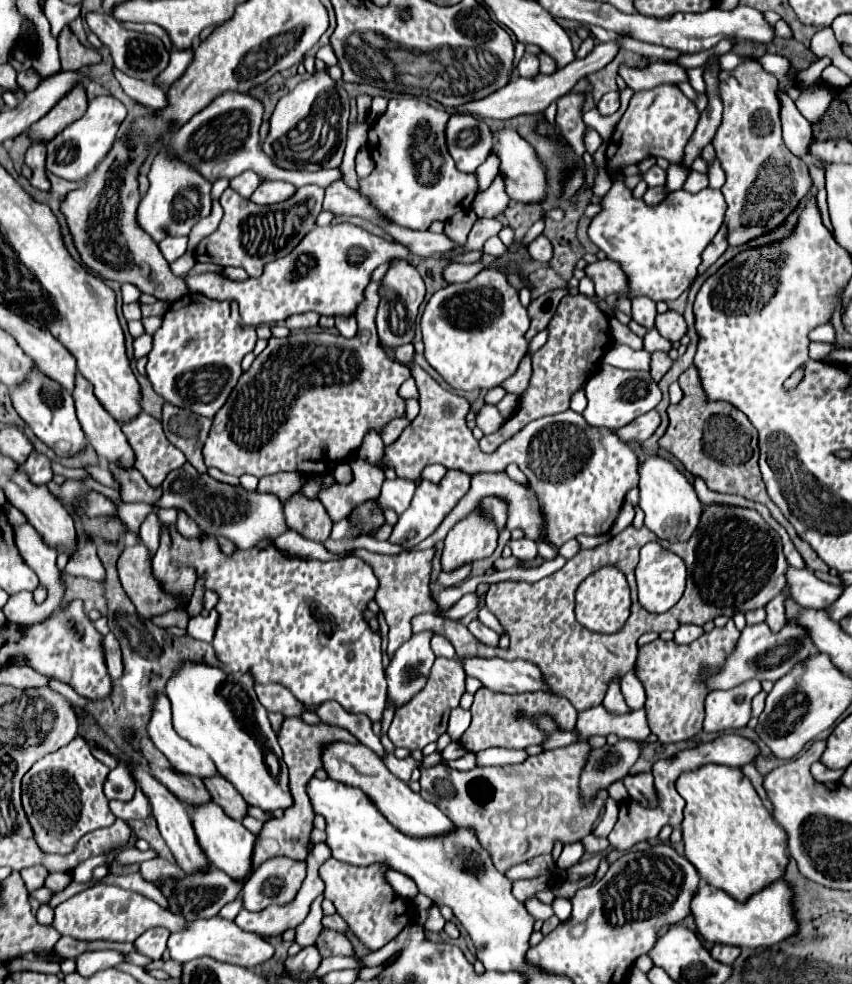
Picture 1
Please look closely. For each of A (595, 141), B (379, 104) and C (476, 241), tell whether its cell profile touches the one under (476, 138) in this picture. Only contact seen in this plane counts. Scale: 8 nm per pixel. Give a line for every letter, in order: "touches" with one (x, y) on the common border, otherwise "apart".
A: apart
B: apart
C: apart

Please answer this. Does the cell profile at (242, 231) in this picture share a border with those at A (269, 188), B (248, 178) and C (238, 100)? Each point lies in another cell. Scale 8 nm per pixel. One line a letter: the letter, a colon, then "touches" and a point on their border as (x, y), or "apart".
A: touches (273, 203)
B: touches (239, 193)
C: touches (312, 184)

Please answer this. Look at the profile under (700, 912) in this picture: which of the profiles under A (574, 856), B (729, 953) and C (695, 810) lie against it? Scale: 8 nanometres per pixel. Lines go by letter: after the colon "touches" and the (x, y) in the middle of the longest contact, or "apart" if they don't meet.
A: apart
B: touches (729, 944)
C: touches (735, 897)

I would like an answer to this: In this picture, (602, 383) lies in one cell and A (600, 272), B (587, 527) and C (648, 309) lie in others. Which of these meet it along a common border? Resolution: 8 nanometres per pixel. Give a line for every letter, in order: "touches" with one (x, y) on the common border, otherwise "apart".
A: apart
B: touches (596, 426)
C: apart

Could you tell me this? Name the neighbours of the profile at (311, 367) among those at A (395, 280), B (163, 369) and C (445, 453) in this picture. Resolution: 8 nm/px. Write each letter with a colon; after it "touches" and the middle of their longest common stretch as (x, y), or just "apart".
A: touches (376, 314)
B: touches (228, 396)
C: touches (409, 369)

